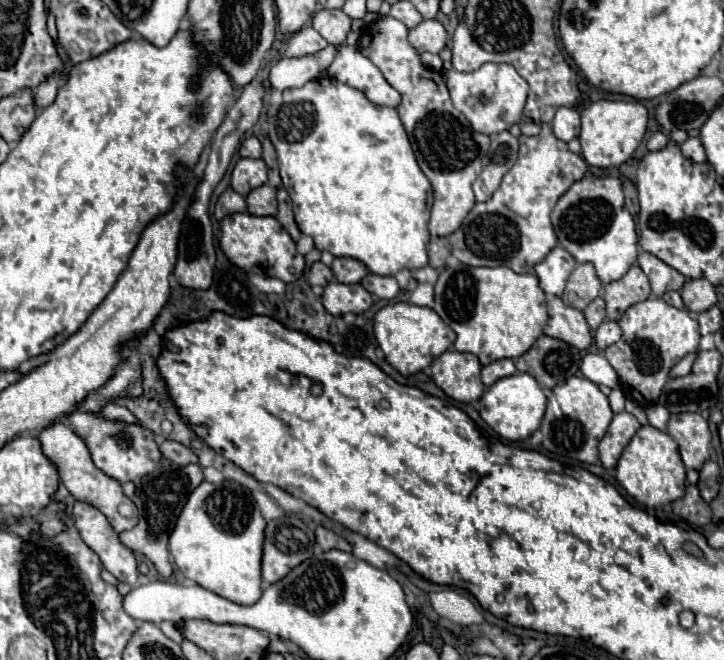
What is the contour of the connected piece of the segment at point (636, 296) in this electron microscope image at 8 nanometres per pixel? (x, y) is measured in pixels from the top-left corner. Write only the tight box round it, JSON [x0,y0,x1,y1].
[605,265,651,321]

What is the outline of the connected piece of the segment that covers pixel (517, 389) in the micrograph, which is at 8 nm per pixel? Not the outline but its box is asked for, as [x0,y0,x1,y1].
[479,373,553,441]

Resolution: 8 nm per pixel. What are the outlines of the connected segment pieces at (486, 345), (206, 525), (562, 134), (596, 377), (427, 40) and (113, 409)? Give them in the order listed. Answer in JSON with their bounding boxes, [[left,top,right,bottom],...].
[[433,265,547,365],[169,481,265,605],[551,107,581,143],[581,353,619,389],[409,19,447,53],[101,403,137,423]]

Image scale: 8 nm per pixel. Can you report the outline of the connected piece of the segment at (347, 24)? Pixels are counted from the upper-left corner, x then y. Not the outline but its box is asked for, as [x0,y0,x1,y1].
[313,9,351,45]

